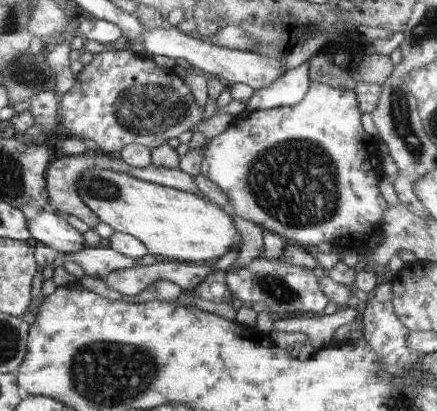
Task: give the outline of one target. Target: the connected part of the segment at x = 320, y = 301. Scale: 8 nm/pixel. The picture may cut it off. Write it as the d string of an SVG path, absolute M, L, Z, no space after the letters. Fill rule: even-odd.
M260 254L252 263L244 267L227 268L225 281L232 293L234 303L246 306L263 303L266 307L265 311L274 311L274 316L277 313L294 313L294 311L320 313L328 307L331 300L325 294L321 281L314 275L312 269L288 265L283 256L266 259L263 254Z

